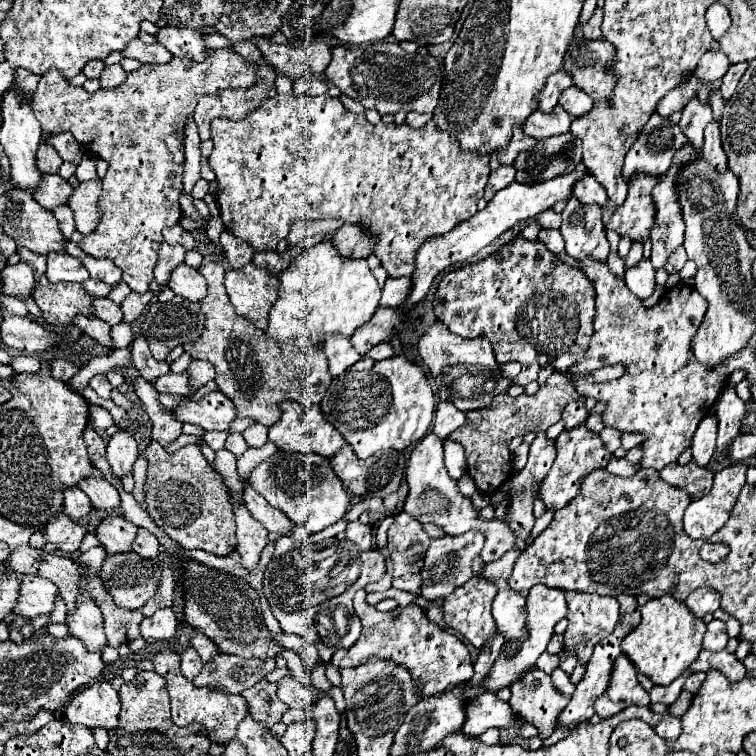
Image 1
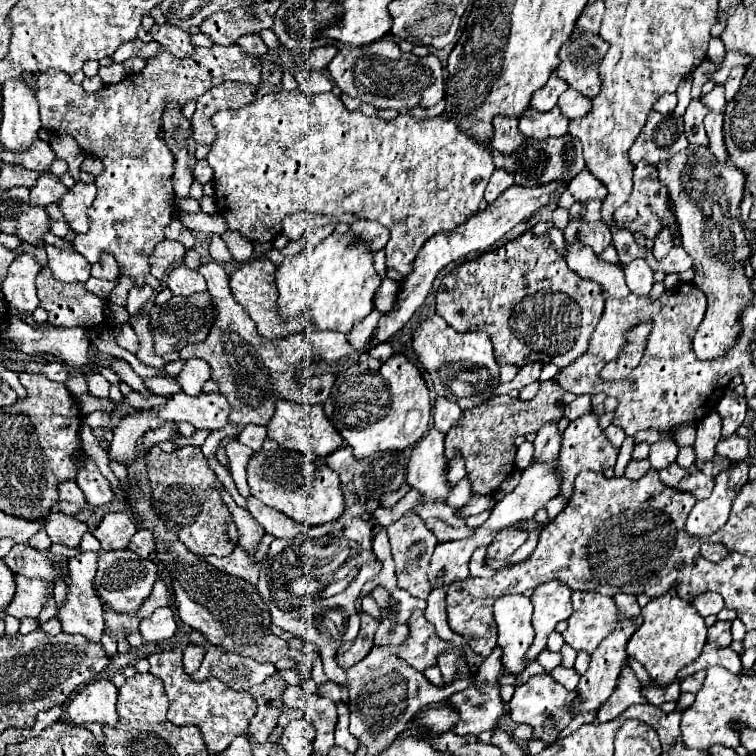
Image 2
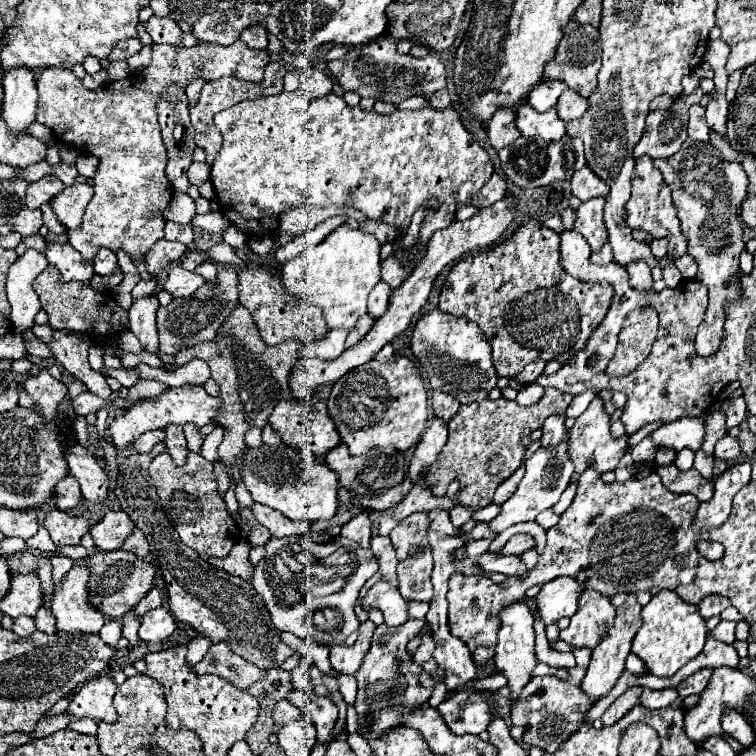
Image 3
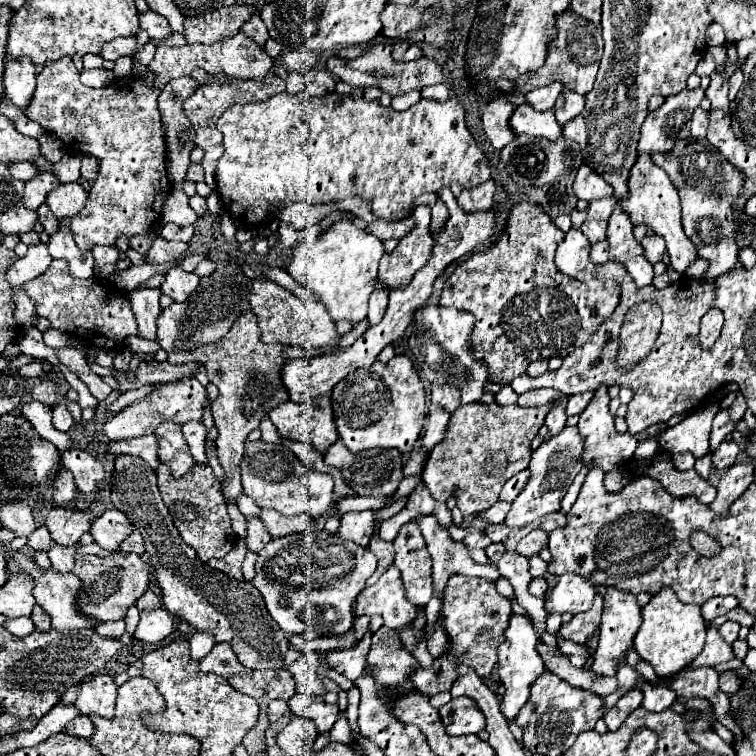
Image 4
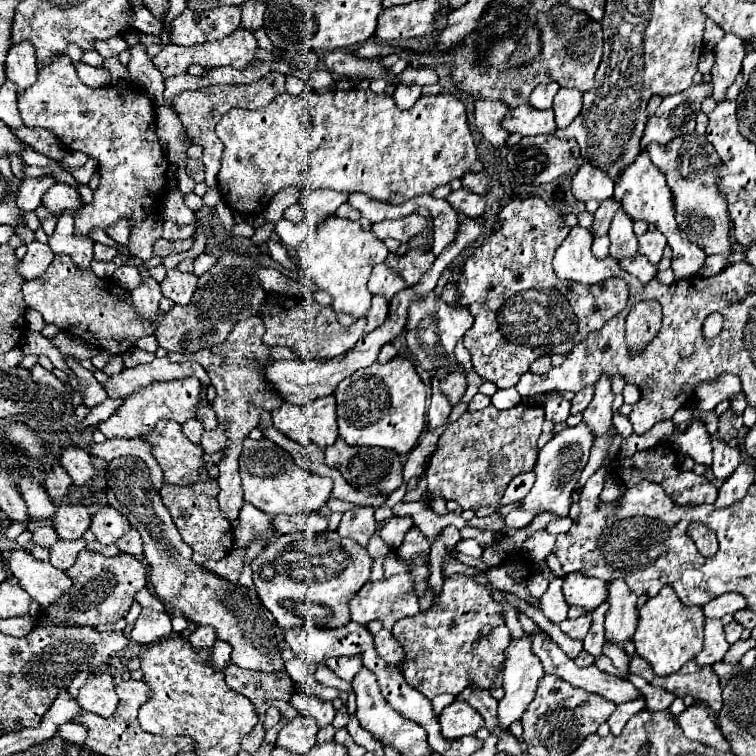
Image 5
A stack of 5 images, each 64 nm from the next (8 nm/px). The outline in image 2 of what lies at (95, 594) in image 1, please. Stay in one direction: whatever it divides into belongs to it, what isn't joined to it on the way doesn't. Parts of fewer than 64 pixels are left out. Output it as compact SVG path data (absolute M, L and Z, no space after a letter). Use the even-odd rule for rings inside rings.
M104 606L104 622L106 634L110 634L116 642L126 640L132 632L138 632L140 618L136 614L116 614L110 606Z

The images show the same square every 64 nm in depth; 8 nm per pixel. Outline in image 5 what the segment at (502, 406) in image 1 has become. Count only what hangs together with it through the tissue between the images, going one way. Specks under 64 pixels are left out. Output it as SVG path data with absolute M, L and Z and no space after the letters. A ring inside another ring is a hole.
M492 404L476 410L476 412L464 412L456 422L452 422L444 434L440 436L436 444L436 452L432 454L428 466L426 466L426 482L428 492L432 498L444 498L444 500L456 500L462 510L478 510L482 506L498 504L508 482L520 474L532 470L538 448L536 440L540 436L540 428L544 424L544 408L540 406L524 406L518 404L510 410L496 410Z

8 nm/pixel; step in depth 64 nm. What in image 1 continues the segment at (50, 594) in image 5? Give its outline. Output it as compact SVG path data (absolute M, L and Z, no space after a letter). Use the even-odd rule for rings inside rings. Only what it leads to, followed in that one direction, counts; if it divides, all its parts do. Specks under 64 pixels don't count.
M96 546L96 548L90 548L88 552L82 552L76 560L80 564L88 566L86 572L96 572L96 570L100 570L100 566L102 566L102 562L104 562L106 556L108 556L108 552L104 550L104 546ZM82 594L78 598L76 610L66 616L66 624L70 628L70 634L74 638L80 638L88 650L102 652L106 648L108 642L104 638L102 612L88 594Z

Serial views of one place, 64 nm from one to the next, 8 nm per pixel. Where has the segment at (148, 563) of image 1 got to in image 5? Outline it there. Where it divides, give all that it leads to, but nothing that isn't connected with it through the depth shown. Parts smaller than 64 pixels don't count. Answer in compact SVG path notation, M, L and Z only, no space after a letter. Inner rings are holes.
M82 550L76 558L76 564L68 568L66 574L74 580L74 584L68 590L68 594L64 594L58 606L46 610L48 618L54 622L66 622L74 626L98 626L118 622L128 614L136 592L146 586L148 568L132 554L118 554L106 558L98 552Z

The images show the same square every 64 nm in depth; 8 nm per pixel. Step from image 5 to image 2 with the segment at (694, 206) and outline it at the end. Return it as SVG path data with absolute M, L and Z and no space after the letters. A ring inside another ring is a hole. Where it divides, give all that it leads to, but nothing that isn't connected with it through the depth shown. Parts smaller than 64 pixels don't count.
M690 144L686 150L678 152L670 162L660 164L658 172L660 172L662 184L670 192L670 200L672 200L672 206L674 206L674 216L680 224L682 246L694 262L694 270L696 270L694 284L708 298L706 316L704 316L702 324L698 326L694 342L692 342L694 352L700 360L716 360L716 358L724 356L736 344L736 338L740 338L740 330L742 330L740 310L744 310L744 306L748 306L748 302L752 302L750 280L744 274L744 262L750 260L752 252L750 252L750 244L744 236L744 228L742 228L742 222L740 222L740 208L738 208L740 200L742 200L742 194L744 194L744 174L734 166L716 164L714 156L708 154L708 148L694 146L694 144Z

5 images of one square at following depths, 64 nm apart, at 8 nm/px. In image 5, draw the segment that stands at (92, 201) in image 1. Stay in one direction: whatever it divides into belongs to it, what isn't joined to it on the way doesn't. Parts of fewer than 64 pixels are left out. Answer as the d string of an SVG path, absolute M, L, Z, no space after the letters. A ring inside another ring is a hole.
M54 184L44 196L42 204L56 216L64 212L76 212L80 208L80 194L70 184Z

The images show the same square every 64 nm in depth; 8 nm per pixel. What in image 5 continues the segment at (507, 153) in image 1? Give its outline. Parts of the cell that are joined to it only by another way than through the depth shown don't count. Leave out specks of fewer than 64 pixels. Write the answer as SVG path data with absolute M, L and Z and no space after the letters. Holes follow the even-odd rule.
M478 100L476 102L476 128L492 146L504 146L508 142L508 132L502 128L504 116L510 112L510 106L504 106L500 100Z

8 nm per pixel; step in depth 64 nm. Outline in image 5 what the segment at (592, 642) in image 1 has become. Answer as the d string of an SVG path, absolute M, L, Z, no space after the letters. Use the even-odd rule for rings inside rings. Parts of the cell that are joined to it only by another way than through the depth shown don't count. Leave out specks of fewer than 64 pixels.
M586 612L586 614L582 614L582 616L576 618L576 620L564 620L564 622L560 624L562 632L564 632L566 636L570 636L572 640L584 640L584 636L586 636L588 630L590 630L590 626L592 626L592 612Z

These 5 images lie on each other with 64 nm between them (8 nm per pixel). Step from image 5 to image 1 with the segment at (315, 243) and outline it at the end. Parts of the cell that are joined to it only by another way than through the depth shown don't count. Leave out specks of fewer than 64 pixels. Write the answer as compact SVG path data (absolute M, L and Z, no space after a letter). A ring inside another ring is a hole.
M328 240L318 242L312 250L306 250L298 262L292 264L294 268L288 268L280 272L280 296L276 304L270 310L270 326L266 330L266 336L276 342L290 342L296 338L306 338L312 344L320 346L324 342L326 334L342 334L346 338L352 338L352 334L372 318L376 308L380 306L380 286L376 278L372 276L366 260L346 260L336 254L332 244Z

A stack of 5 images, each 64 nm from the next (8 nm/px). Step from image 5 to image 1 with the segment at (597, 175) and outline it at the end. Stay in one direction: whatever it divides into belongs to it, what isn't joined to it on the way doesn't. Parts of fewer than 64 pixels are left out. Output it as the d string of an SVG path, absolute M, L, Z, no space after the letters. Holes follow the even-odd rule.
M586 174L580 182L576 182L572 196L576 196L584 204L606 206L606 202L608 202L608 194L606 194L604 186L600 186L600 182L592 174Z

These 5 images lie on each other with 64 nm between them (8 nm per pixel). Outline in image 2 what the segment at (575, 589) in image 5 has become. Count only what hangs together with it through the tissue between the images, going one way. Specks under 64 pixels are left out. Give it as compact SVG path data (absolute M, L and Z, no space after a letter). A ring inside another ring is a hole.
M548 582L534 588L532 594L532 626L534 626L534 642L528 648L528 662L536 660L538 654L546 648L548 634L556 628L558 622L566 620L572 614L572 602L570 602L572 590L562 582Z

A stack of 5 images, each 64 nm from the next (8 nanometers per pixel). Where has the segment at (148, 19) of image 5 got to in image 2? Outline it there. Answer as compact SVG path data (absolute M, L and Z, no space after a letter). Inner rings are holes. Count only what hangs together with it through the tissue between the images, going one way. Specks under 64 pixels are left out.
M154 24L152 30L150 30L152 38L156 42L160 42L170 54L174 54L176 58L190 58L194 54L194 46L192 46L192 38L190 38L190 32L178 28L178 26L172 26L172 24Z

